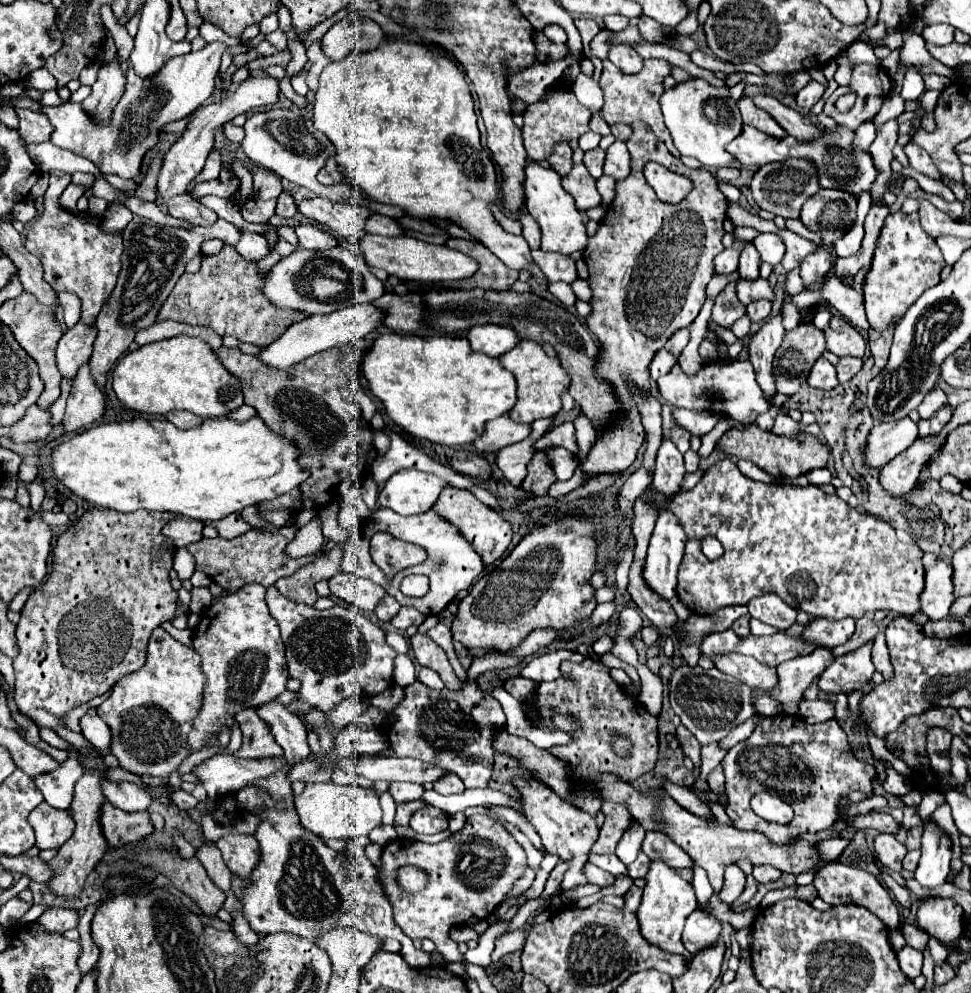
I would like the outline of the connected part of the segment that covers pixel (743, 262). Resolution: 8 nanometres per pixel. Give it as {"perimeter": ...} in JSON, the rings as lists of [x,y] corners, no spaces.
{"perimeter":[[[748,243],[744,247],[744,251],[740,253],[740,267],[738,267],[738,273],[740,273],[740,279],[746,279],[746,281],[754,281],[758,277],[758,269],[760,269],[760,253],[756,253],[754,245]]]}

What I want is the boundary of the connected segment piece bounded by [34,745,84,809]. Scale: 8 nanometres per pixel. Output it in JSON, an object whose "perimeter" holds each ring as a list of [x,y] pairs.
{"perimeter":[[[73,745],[68,751],[68,759],[58,769],[34,777],[36,787],[42,791],[48,805],[56,809],[68,809],[74,799],[74,783],[82,775],[82,767],[78,761],[78,749]]]}

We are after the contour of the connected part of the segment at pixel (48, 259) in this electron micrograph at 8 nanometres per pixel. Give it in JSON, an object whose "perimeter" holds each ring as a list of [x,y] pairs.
{"perimeter":[[[50,171],[50,185],[44,193],[44,211],[40,217],[32,221],[26,233],[26,249],[36,255],[42,261],[44,267],[44,279],[52,285],[54,291],[70,291],[82,301],[82,321],[86,325],[94,325],[94,319],[98,317],[104,301],[110,297],[112,289],[116,287],[116,277],[120,273],[120,255],[122,255],[122,233],[106,233],[100,229],[100,223],[92,223],[84,219],[84,213],[70,213],[62,209],[60,195],[66,189],[66,185],[72,181],[72,177],[64,171]]]}

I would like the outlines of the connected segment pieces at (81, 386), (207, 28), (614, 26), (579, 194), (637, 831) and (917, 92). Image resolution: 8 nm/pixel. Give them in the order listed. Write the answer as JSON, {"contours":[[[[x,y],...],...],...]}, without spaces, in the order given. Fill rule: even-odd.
{"contours":[[[[84,365],[78,371],[76,381],[72,383],[72,389],[70,389],[66,413],[62,419],[64,435],[72,435],[80,429],[92,427],[102,415],[104,415],[104,395],[94,385],[88,365]]],[[[202,23],[200,25],[200,37],[204,39],[204,41],[208,41],[208,43],[212,43],[212,41],[220,41],[220,43],[228,43],[228,45],[238,45],[240,41],[238,39],[232,39],[232,37],[226,37],[216,25],[212,25],[212,23]]],[[[610,15],[610,17],[604,17],[602,21],[608,31],[622,31],[628,27],[628,17],[622,17],[622,15]]],[[[574,165],[570,175],[562,179],[562,187],[574,197],[578,211],[596,207],[602,201],[598,189],[596,189],[596,179],[588,173],[588,169],[584,165]]],[[[632,823],[628,827],[628,831],[622,835],[622,839],[616,847],[616,855],[624,865],[630,865],[636,859],[636,855],[640,851],[640,845],[644,841],[644,835],[646,835],[646,831],[638,823]]],[[[906,69],[900,97],[906,101],[917,101],[922,97],[922,93],[924,93],[924,81],[922,81],[922,75],[918,73],[918,69]]]]}

